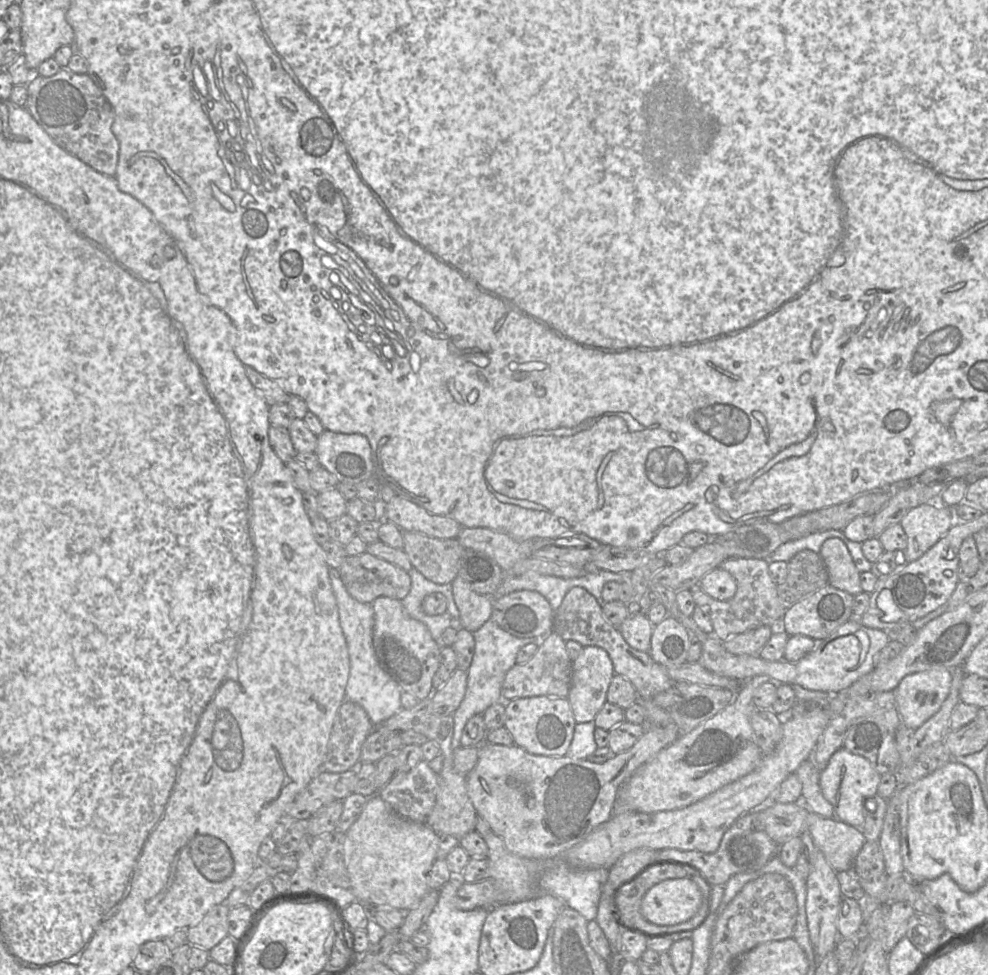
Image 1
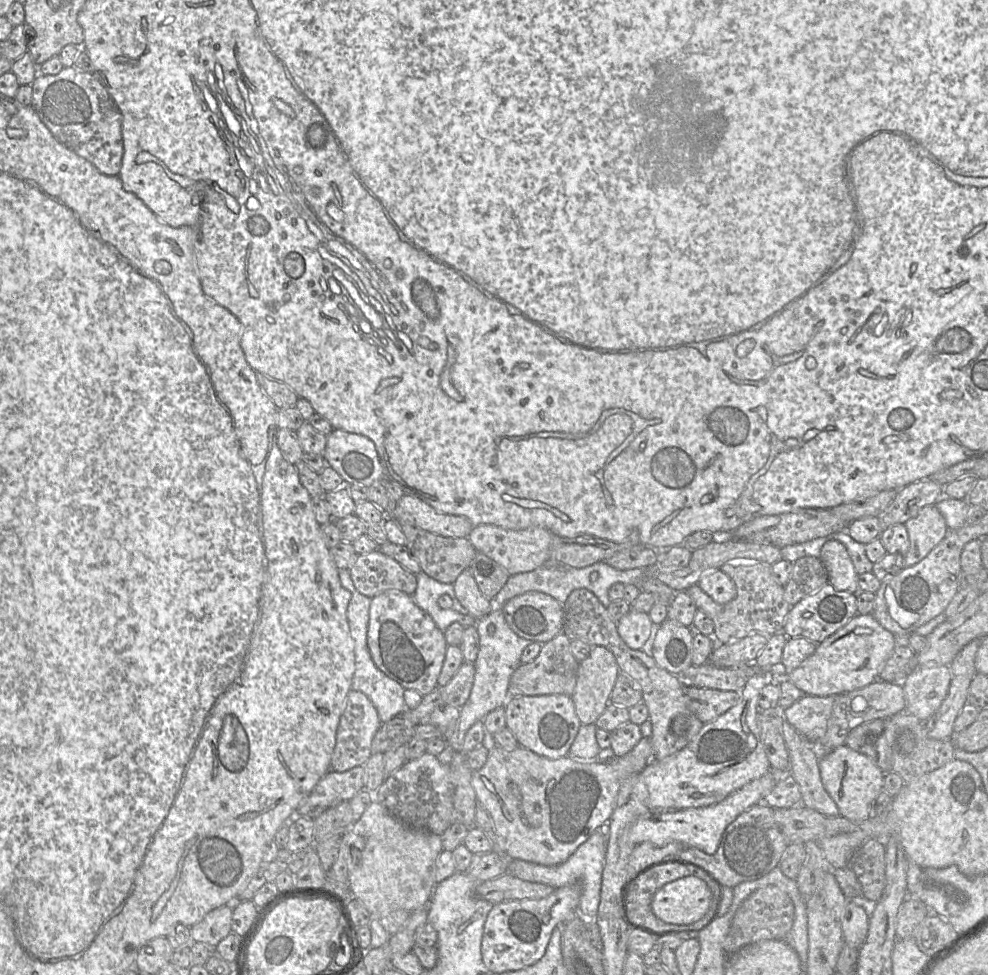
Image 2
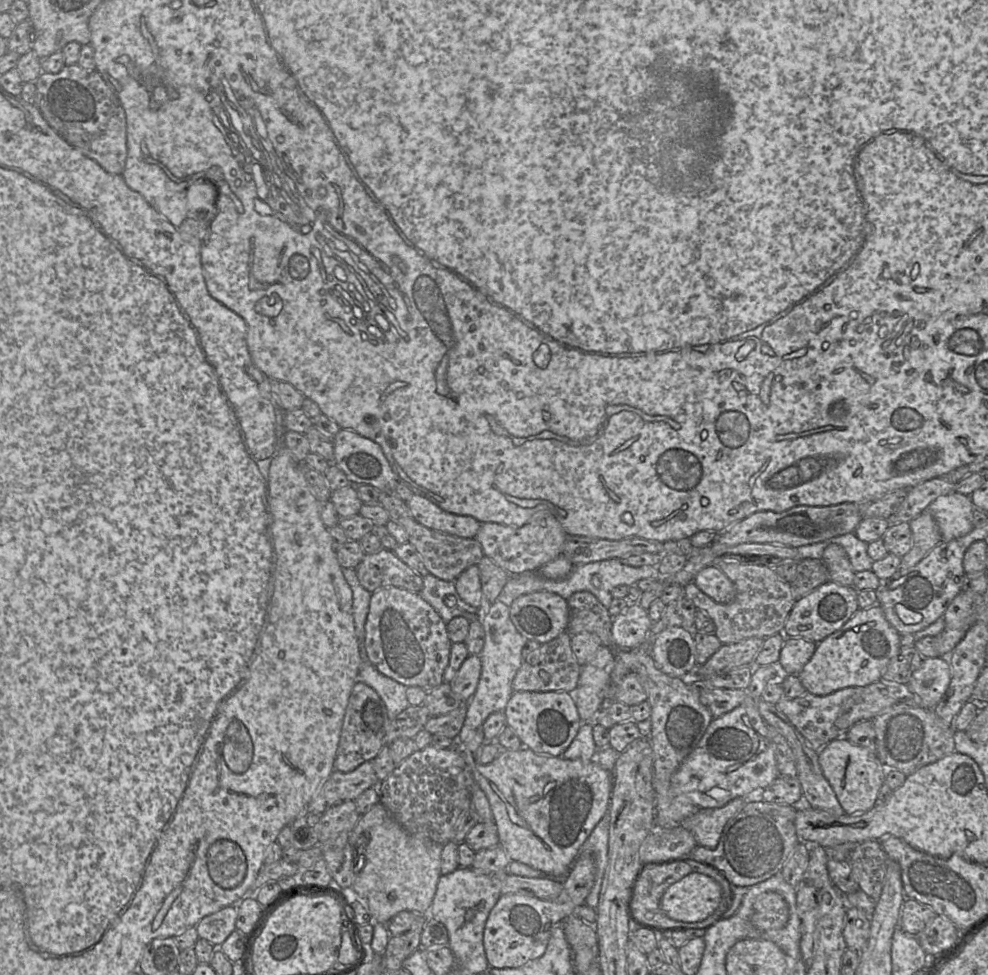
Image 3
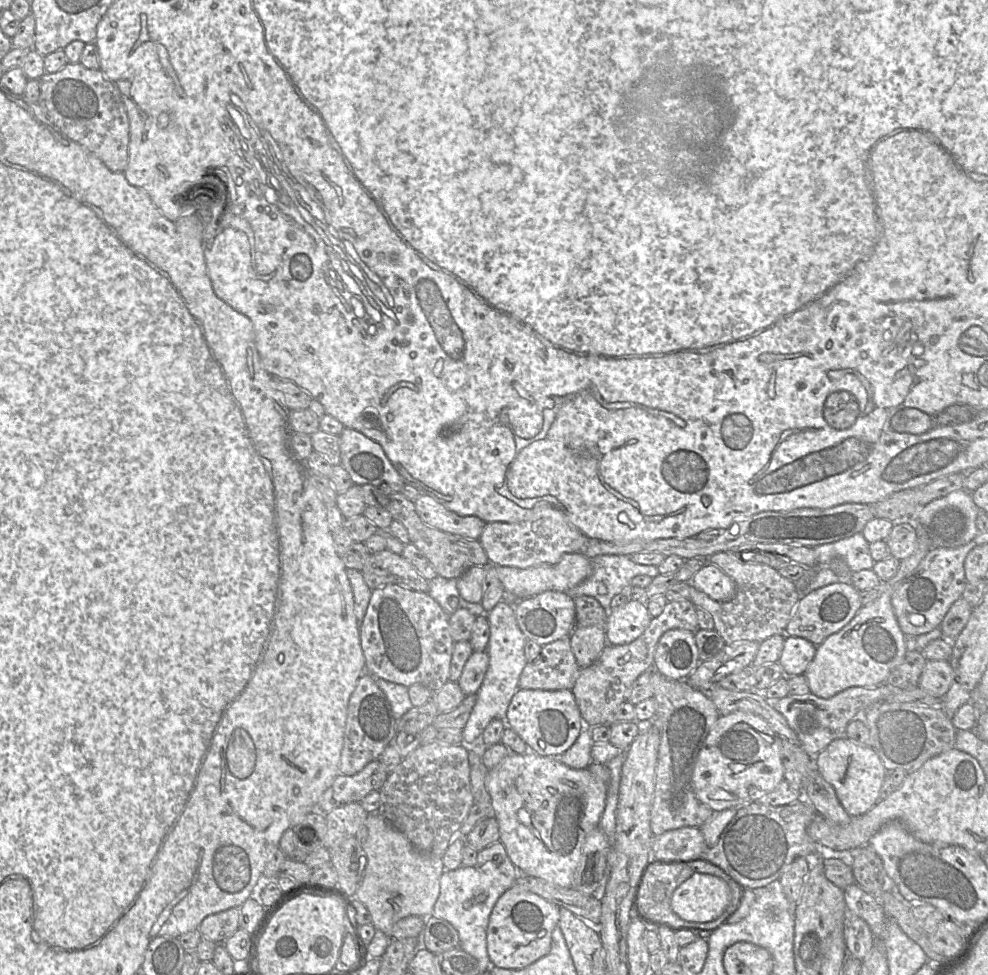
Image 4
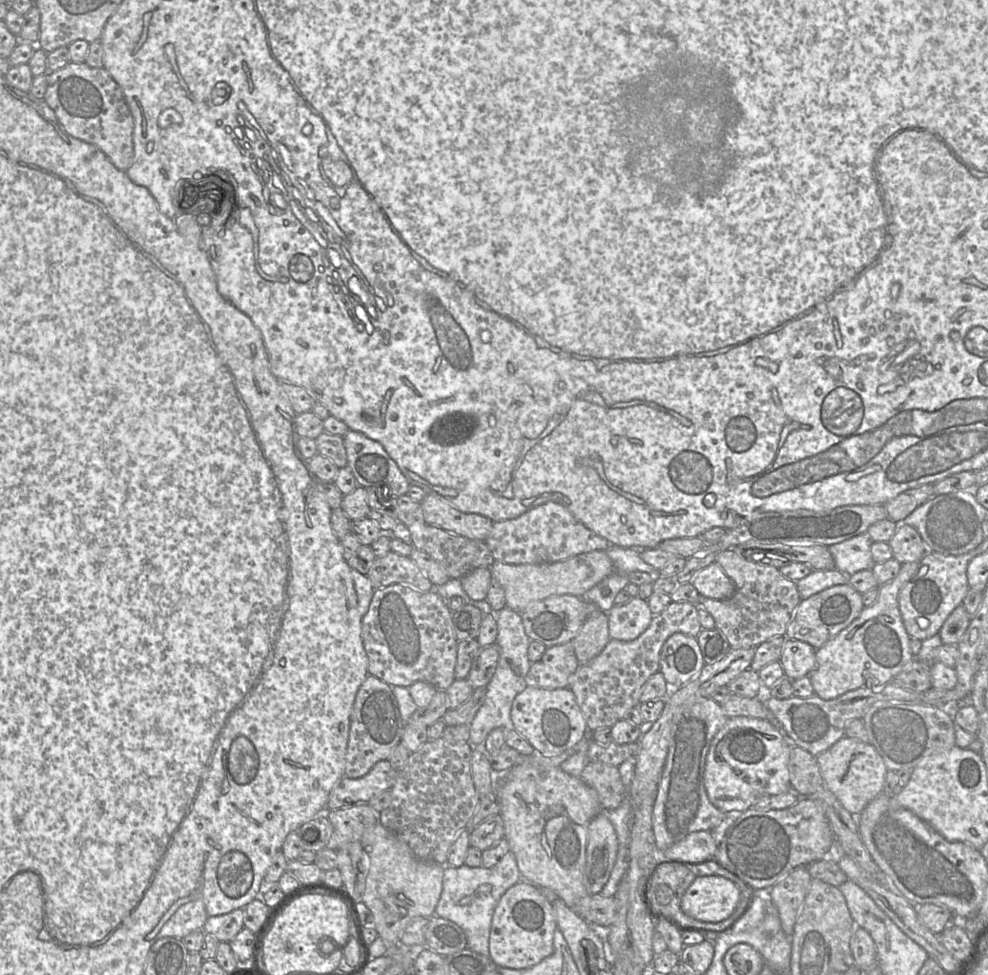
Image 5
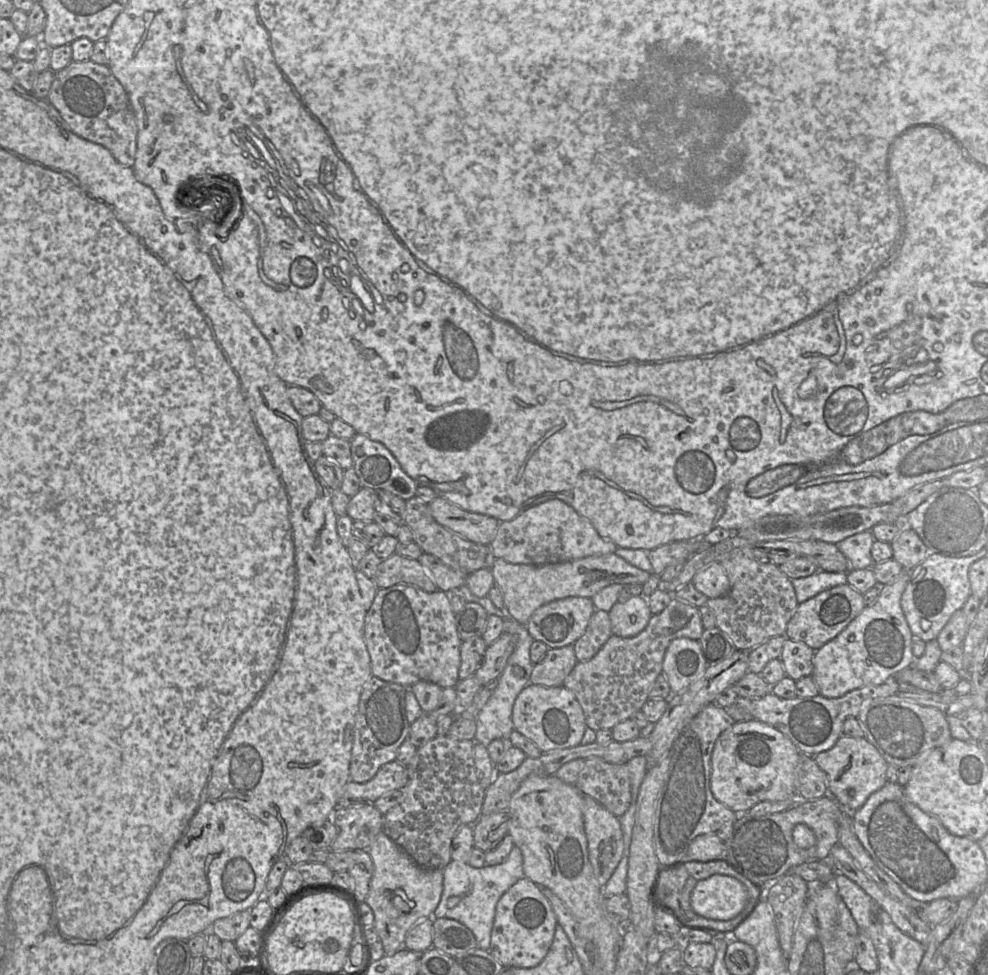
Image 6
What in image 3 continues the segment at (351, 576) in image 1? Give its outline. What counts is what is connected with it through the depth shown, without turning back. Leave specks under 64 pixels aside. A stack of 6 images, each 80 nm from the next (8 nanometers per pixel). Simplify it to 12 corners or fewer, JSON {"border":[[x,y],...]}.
{"border":[[384,548],[355,571],[370,593],[390,586],[418,593],[423,577]]}

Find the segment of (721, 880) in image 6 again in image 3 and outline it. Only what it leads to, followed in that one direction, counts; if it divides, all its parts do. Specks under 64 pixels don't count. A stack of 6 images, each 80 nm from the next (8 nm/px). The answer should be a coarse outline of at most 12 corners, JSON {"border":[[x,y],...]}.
{"border":[[692,872],[664,892],[669,918],[701,922],[718,908],[720,884]]}

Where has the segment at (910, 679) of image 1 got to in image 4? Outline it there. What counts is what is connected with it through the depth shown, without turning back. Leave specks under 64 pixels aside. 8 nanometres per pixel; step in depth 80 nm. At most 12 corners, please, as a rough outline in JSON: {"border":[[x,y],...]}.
{"border":[[927,660],[918,687],[942,699],[953,683],[949,661]]}

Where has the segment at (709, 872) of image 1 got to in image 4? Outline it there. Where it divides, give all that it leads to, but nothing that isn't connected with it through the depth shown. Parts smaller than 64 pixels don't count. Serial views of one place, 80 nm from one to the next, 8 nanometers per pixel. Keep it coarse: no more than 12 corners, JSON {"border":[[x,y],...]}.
{"border":[[808,802],[737,808],[700,859],[743,889],[816,855]]}

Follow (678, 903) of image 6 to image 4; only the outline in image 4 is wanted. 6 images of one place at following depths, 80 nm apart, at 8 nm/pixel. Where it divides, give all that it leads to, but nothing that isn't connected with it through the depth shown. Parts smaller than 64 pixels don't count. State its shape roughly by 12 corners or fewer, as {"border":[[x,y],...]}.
{"border":[[651,860],[632,910],[675,918],[674,890],[693,871],[686,862]]}

